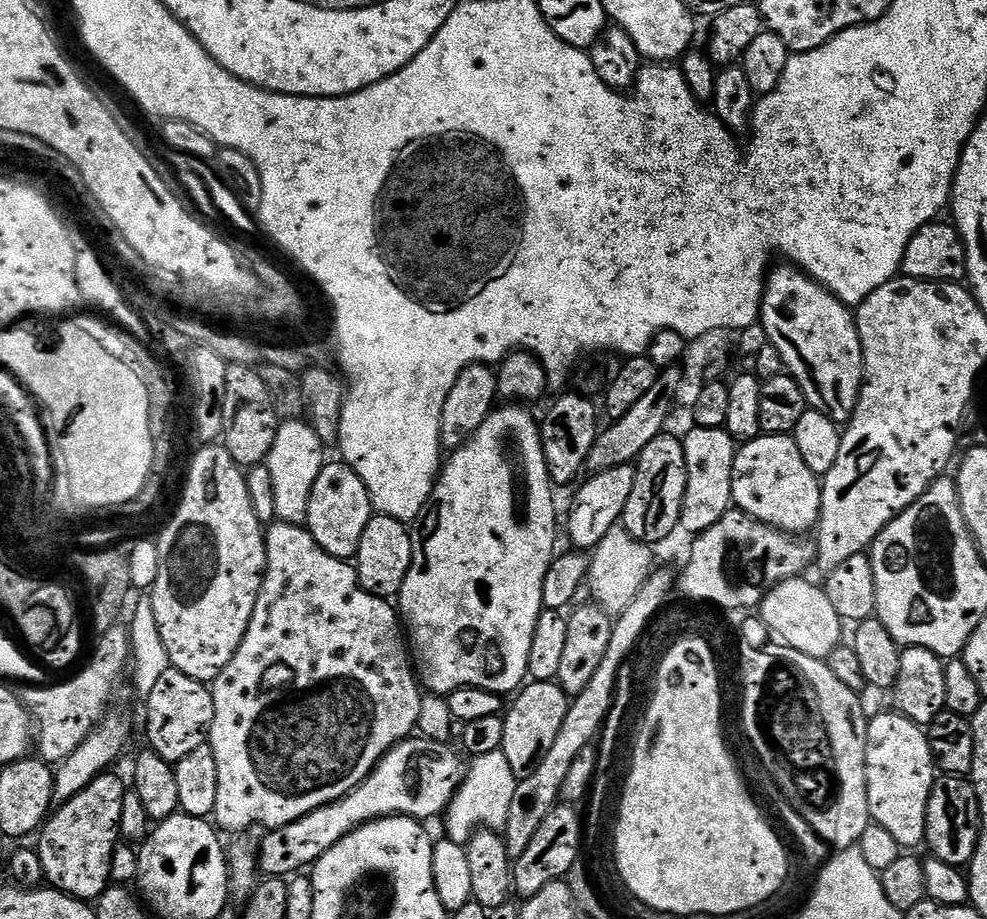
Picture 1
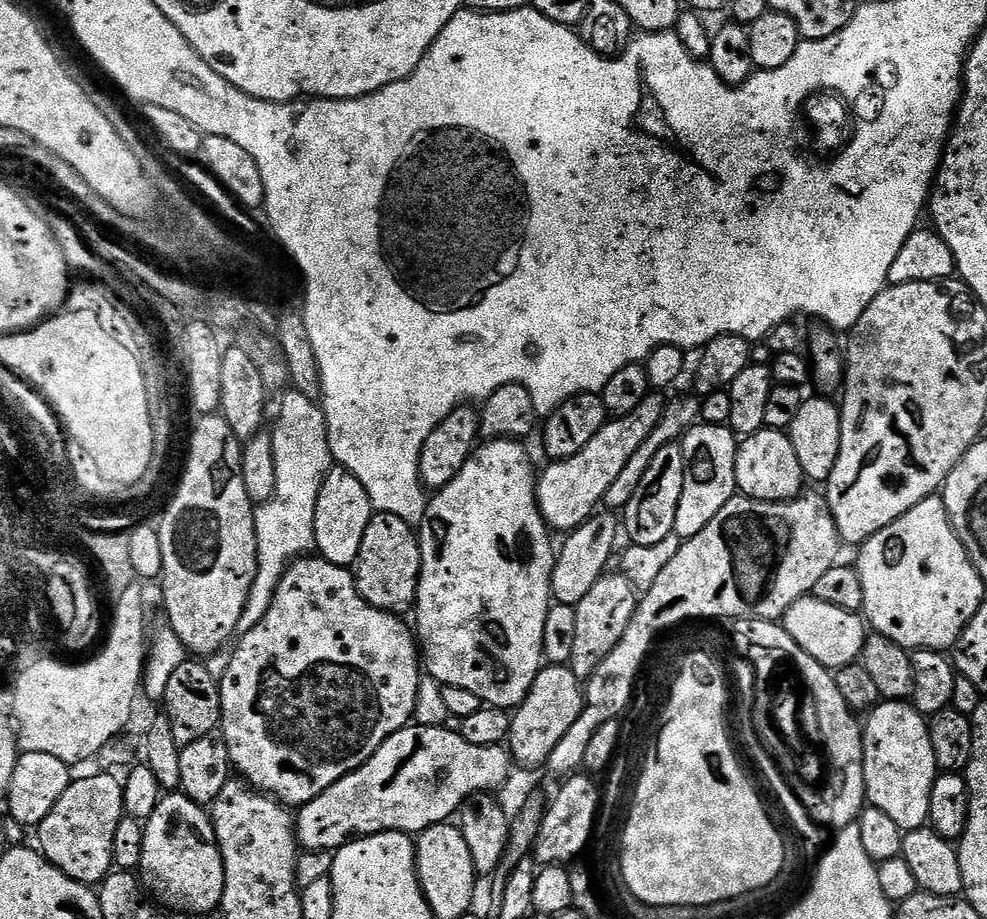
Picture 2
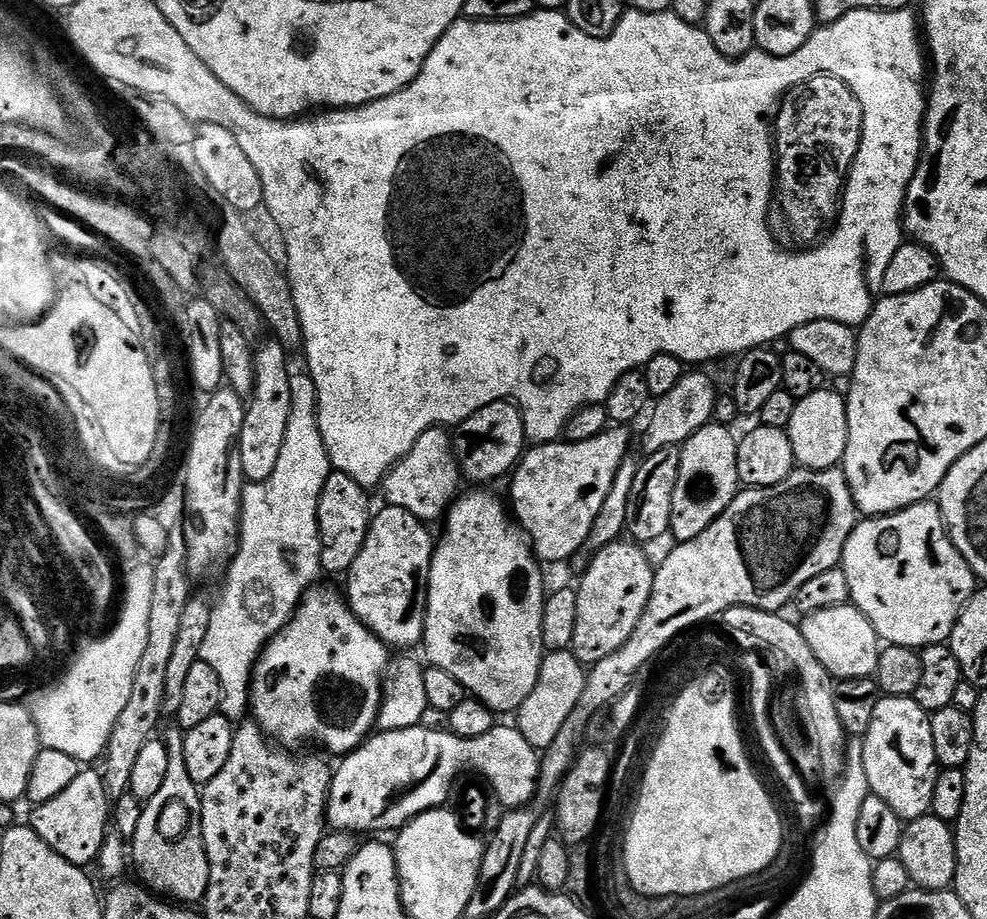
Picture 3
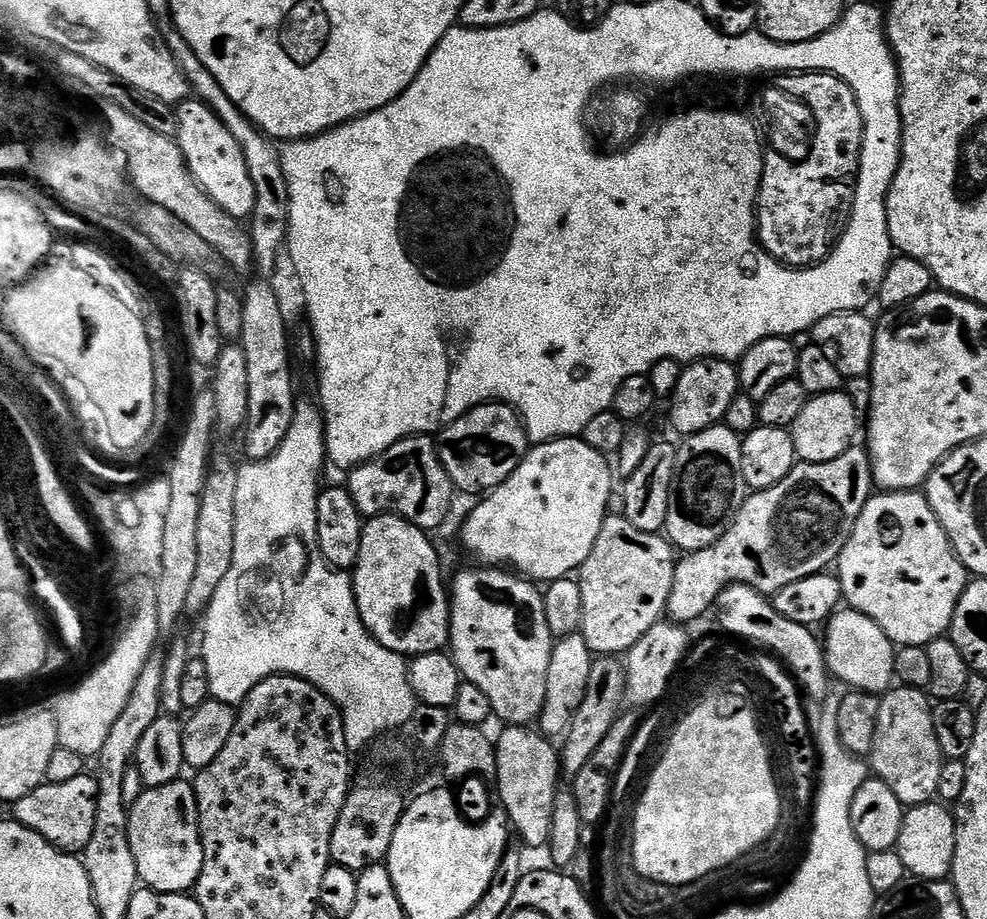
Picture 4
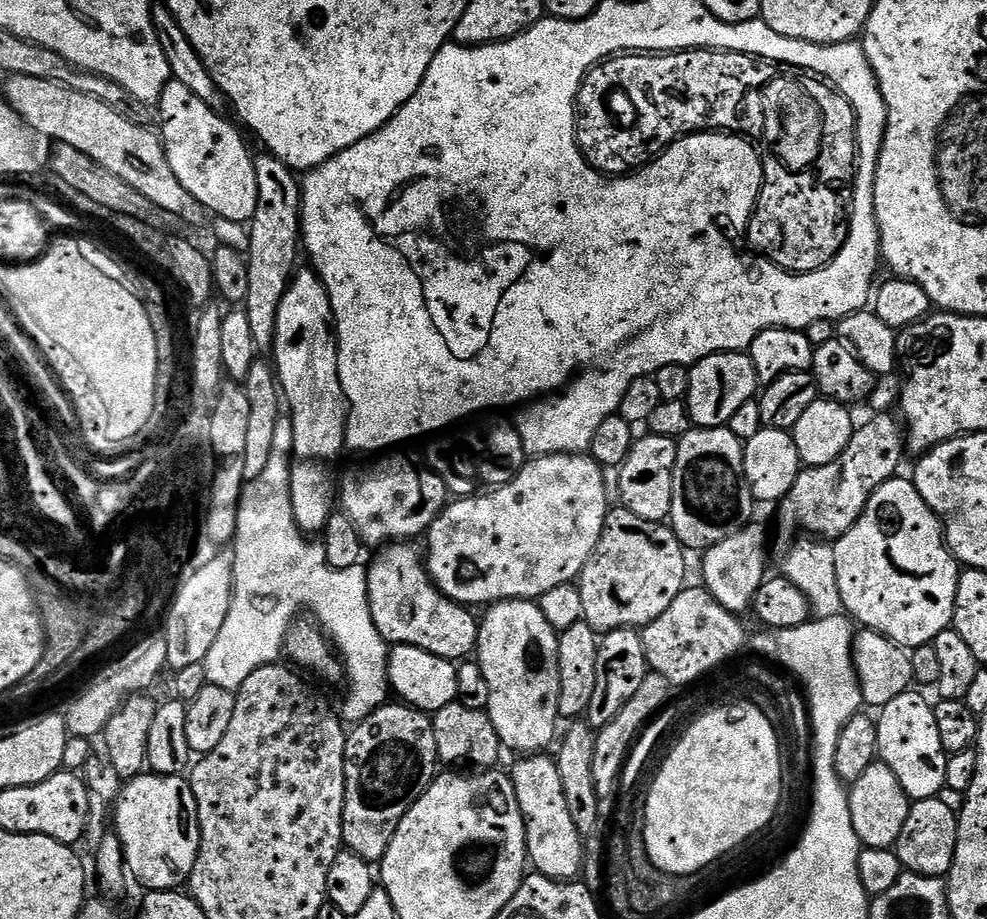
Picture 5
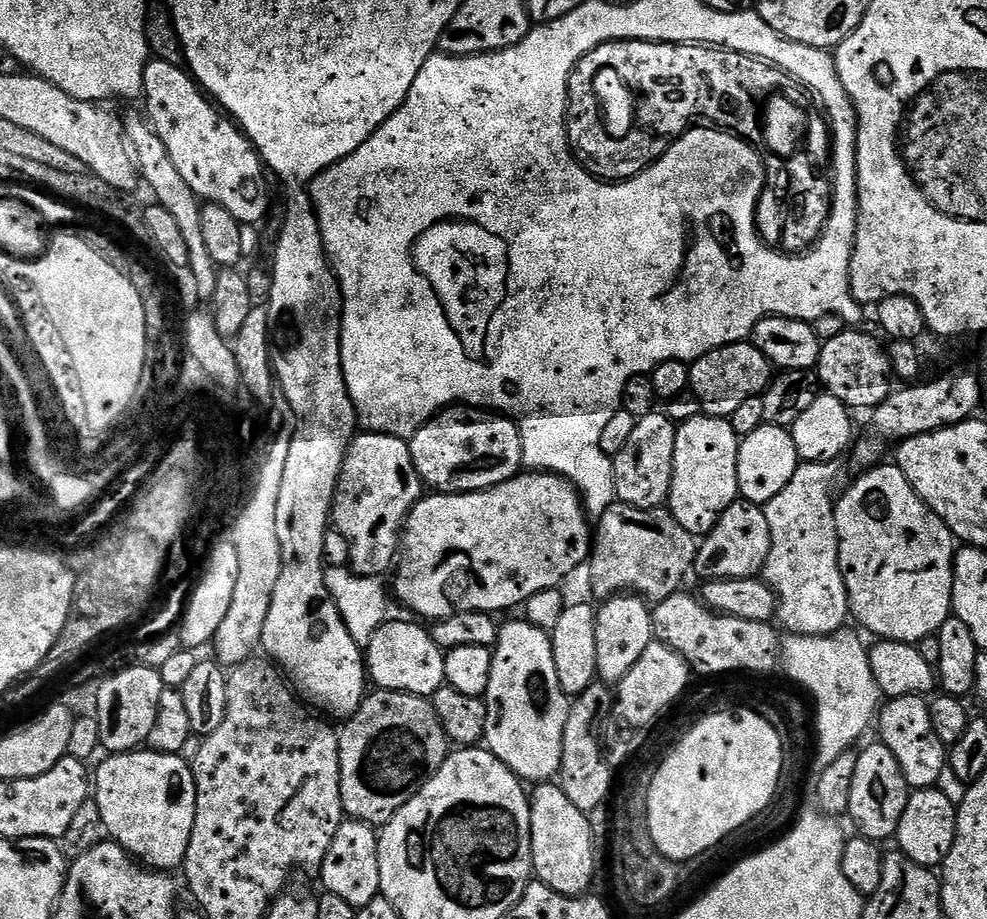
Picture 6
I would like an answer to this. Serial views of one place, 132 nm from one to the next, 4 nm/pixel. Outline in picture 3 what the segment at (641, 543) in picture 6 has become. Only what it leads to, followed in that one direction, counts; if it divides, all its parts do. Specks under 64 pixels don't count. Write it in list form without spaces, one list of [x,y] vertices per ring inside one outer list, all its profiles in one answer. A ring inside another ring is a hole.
[[[624,543],[608,544],[599,549],[576,588],[578,623],[574,625],[570,651],[585,666],[602,662],[602,658],[610,658],[610,654],[626,646],[646,610],[646,602],[650,602],[654,564],[648,561],[639,543]]]

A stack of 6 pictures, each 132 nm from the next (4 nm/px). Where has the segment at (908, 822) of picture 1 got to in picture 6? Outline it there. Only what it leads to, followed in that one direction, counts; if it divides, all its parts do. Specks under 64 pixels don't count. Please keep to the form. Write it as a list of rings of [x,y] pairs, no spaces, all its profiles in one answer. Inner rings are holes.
[[[898,696],[889,699],[878,712],[879,743],[885,744],[890,754],[898,758],[898,766],[912,790],[937,787],[939,774],[946,766],[946,746],[934,734],[928,706],[924,696]]]

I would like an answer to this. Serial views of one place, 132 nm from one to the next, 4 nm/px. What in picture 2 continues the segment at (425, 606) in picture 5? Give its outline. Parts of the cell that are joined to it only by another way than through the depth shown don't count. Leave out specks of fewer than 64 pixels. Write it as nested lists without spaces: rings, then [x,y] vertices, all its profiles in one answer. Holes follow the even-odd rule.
[[[373,514],[362,538],[362,550],[358,550],[354,575],[358,594],[367,604],[383,612],[411,613],[416,603],[420,577],[420,538],[417,529],[394,514]]]

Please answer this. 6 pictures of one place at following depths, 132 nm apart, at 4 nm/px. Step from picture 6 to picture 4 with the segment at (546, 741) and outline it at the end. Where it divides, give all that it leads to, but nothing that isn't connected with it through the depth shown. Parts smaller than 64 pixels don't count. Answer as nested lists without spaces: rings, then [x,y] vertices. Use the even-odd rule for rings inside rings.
[[[472,566],[465,572],[457,574],[450,580],[450,619],[448,621],[448,648],[452,661],[456,663],[456,668],[460,671],[461,677],[467,683],[478,686],[478,690],[486,693],[486,698],[490,698],[492,711],[495,719],[505,720],[503,723],[508,726],[528,726],[539,721],[540,711],[546,700],[546,670],[550,670],[550,658],[552,657],[552,645],[554,638],[550,634],[550,626],[546,626],[546,610],[544,609],[544,597],[541,589],[533,581],[521,578],[508,570],[501,570],[496,566]]]

